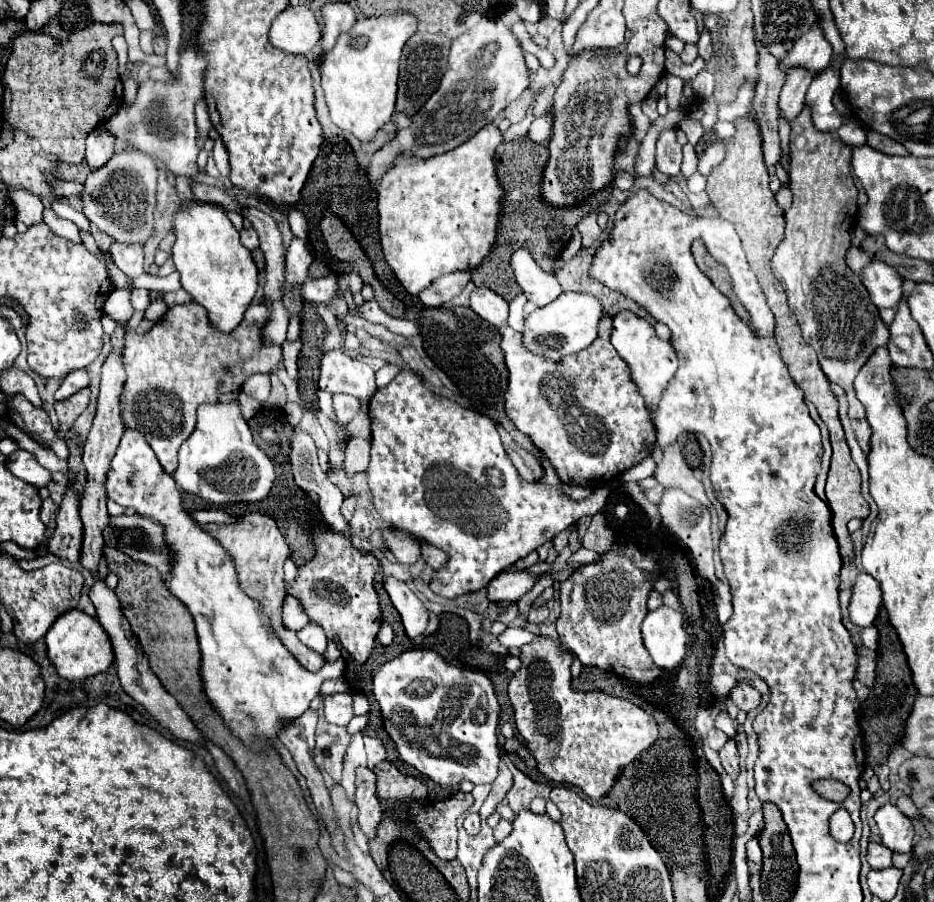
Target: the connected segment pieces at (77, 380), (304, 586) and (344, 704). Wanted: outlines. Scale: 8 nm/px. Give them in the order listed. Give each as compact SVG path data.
M73 371L73 373L69 373L69 375L63 379L61 387L55 391L55 399L57 399L57 401L67 399L67 397L71 397L73 393L81 391L83 387L87 387L87 385L89 385L89 375L87 375L85 371Z
M317 523L310 532L317 553L299 569L295 583L287 585L287 593L301 601L309 619L325 629L327 638L339 640L335 643L343 647L357 663L365 663L381 625L379 599L373 587L373 579L381 563L373 553L355 549L343 533L328 526Z
M341 692L325 697L325 719L335 725L347 725L353 719L351 693Z

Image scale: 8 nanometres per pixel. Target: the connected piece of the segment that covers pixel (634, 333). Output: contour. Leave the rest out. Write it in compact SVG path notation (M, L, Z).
M619 311L613 317L613 335L611 335L611 345L617 349L617 353L629 363L631 367L631 375L633 381L637 383L637 387L641 389L641 395L645 397L645 403L651 411L651 415L655 417L655 407L659 403L661 391L665 389L665 385L669 383L669 379L675 375L677 371L677 355L671 347L671 343L661 341L653 329L653 325L649 321L645 321L643 317L635 315L633 311Z

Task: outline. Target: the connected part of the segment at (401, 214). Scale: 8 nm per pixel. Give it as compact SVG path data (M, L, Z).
M489 123L461 147L455 147L445 155L437 155L435 159L397 159L395 167L383 177L377 189L379 239L387 265L411 295L419 295L441 275L477 269L491 253L505 199L505 191L497 179L495 167L495 151L501 143L503 133L495 123Z

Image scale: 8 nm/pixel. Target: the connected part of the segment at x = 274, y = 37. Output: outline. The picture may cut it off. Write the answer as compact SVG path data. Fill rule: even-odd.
M307 5L289 7L277 19L273 19L269 41L287 53L305 55L309 53L317 41L321 39L319 19Z

